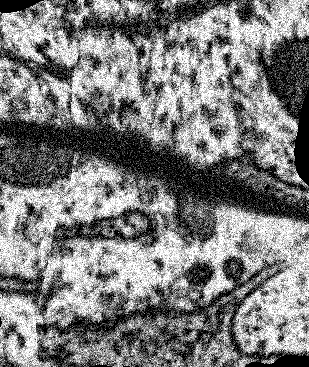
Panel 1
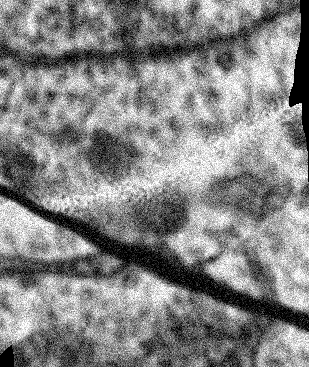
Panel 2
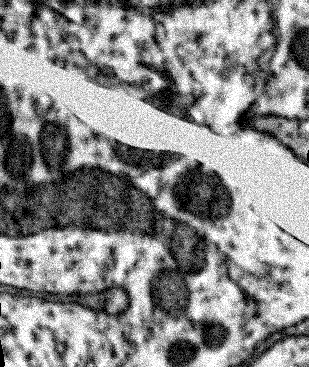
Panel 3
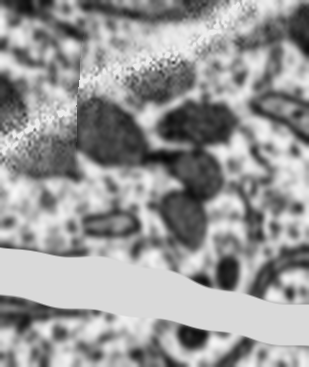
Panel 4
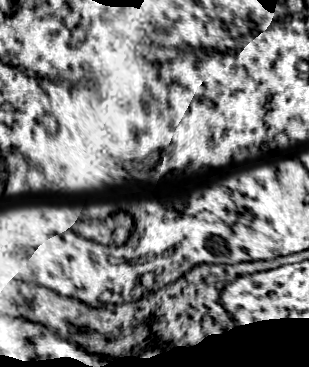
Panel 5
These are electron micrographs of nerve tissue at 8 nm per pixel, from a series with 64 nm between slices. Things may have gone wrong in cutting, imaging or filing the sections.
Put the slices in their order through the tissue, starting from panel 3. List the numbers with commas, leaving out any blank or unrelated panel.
3, 4, 2, 1, 5

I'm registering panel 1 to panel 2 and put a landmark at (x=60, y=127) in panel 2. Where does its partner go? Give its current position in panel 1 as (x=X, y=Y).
(x=87, y=94)

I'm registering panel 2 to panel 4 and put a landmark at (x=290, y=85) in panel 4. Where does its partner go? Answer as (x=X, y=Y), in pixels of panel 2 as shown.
(x=271, y=168)

